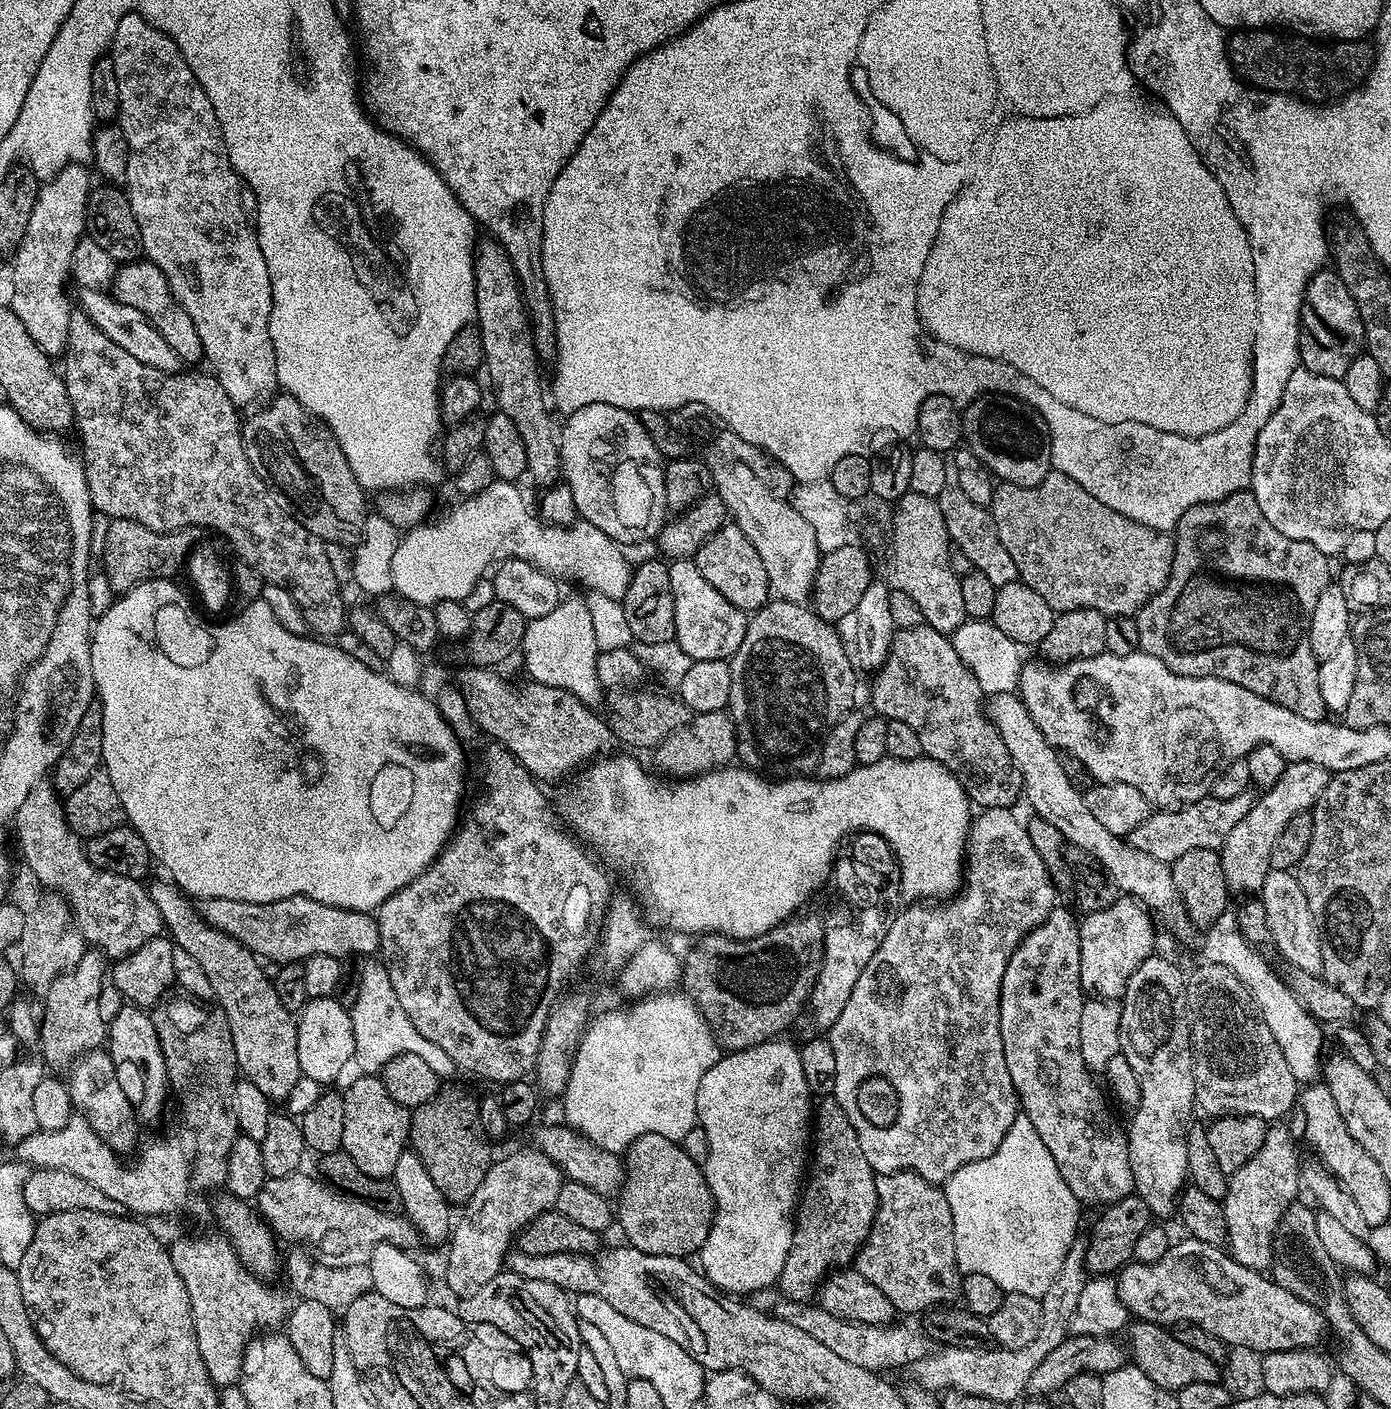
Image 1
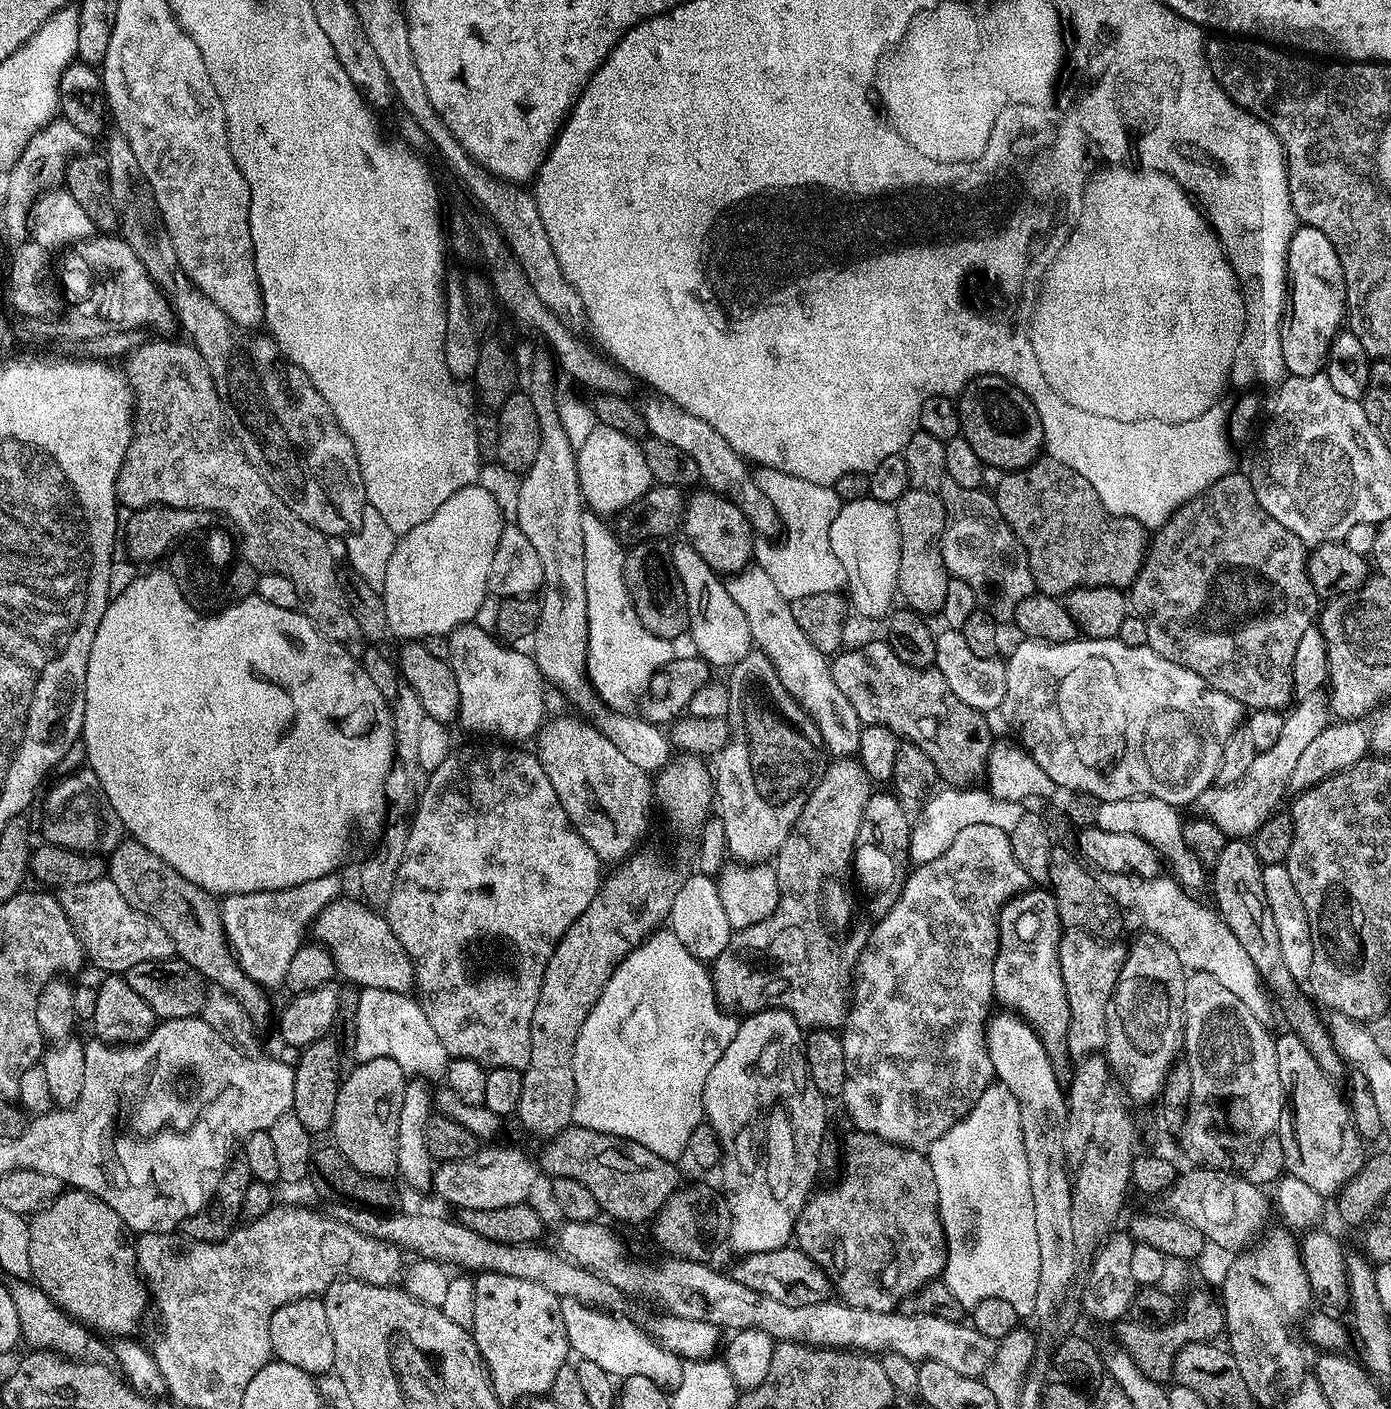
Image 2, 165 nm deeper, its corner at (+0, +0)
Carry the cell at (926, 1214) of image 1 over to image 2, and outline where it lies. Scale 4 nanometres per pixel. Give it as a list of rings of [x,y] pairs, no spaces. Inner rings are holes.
[[[852,1130],[852,1133],[845,1138],[844,1144],[842,1140],[842,1163],[839,1165],[838,1173],[840,1172],[840,1177],[837,1178],[836,1184],[832,1184],[829,1188],[824,1188],[819,1192],[819,1190],[813,1191],[809,1195],[808,1200],[804,1203],[804,1208],[800,1211],[800,1217],[796,1220],[796,1227],[794,1229],[794,1244],[795,1247],[800,1248],[801,1251],[805,1252],[811,1260],[816,1261],[816,1265],[823,1270],[828,1277],[830,1277],[832,1282],[832,1287],[834,1289],[835,1295],[839,1297],[841,1301],[848,1304],[850,1307],[865,1307],[866,1310],[890,1312],[893,1311],[897,1306],[905,1300],[912,1292],[916,1292],[917,1289],[922,1287],[923,1284],[933,1283],[943,1273],[944,1271],[944,1253],[946,1251],[946,1245],[944,1243],[944,1227],[940,1225],[940,1207],[938,1206],[938,1190],[936,1189],[936,1183],[934,1182],[934,1170],[930,1166],[927,1155],[923,1151],[914,1148],[904,1148],[900,1144],[895,1144],[894,1142],[886,1142],[882,1138],[878,1138],[874,1134],[866,1134],[865,1132],[859,1130]]]

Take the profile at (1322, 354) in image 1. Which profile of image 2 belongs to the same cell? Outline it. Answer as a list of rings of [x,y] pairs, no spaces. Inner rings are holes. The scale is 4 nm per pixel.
[[[1309,224],[1297,227],[1288,247],[1288,291],[1280,323],[1282,362],[1288,376],[1313,376],[1325,371],[1328,351],[1334,338],[1345,327],[1347,310],[1346,282],[1342,262],[1338,262],[1338,254],[1334,254],[1334,246],[1330,246],[1330,238],[1326,238],[1322,230]]]

